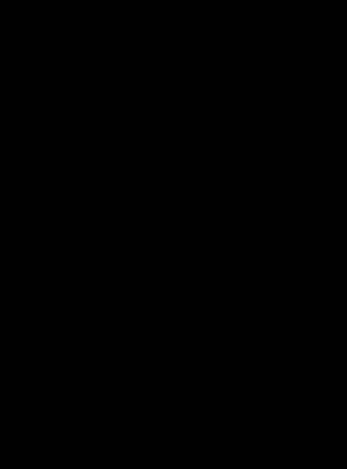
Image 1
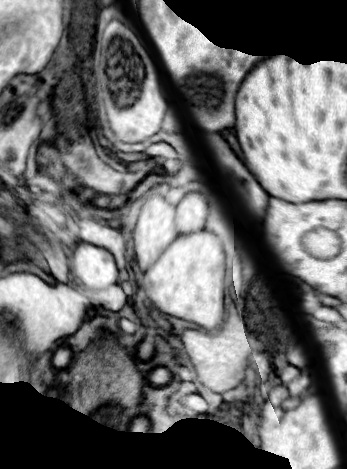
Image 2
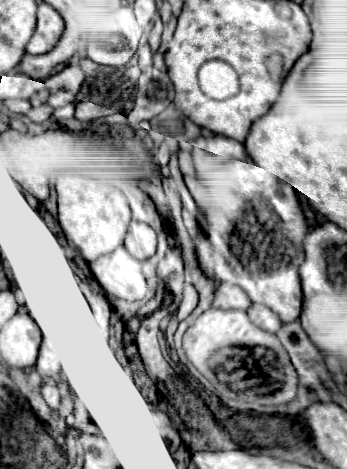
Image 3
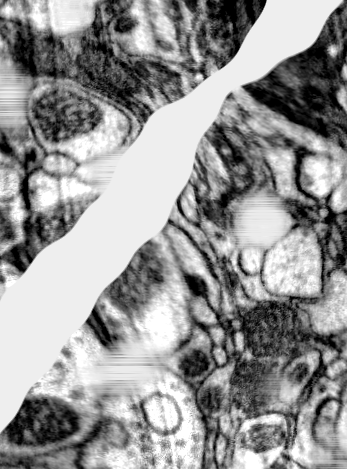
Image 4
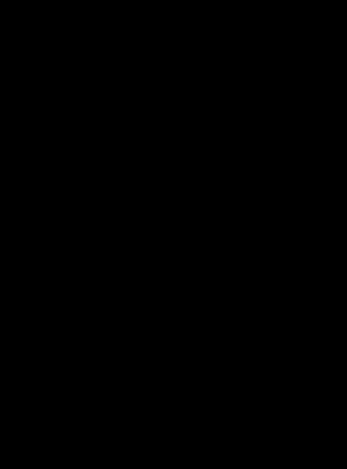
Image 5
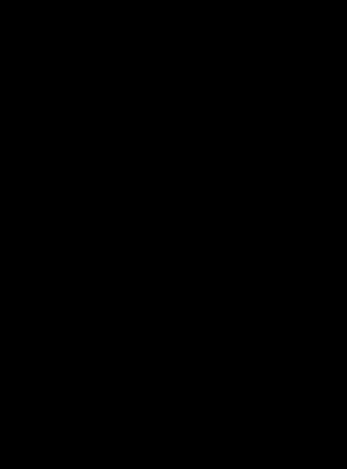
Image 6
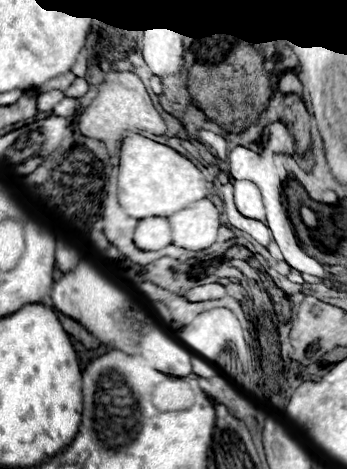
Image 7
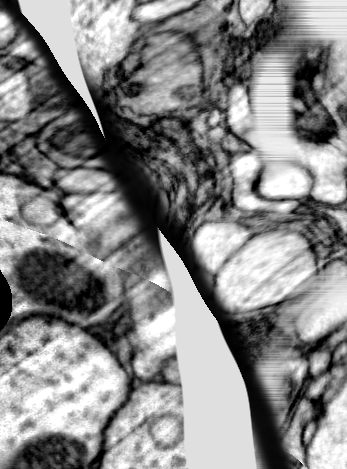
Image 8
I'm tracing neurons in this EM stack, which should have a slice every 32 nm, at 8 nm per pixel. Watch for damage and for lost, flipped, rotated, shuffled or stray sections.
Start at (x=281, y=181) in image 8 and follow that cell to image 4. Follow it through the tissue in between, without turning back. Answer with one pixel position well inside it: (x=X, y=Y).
(x=321, y=175)

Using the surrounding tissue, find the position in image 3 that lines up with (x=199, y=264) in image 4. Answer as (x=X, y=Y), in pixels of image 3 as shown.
(x=200, y=248)

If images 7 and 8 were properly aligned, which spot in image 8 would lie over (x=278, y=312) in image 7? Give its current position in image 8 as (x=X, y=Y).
(x=163, y=130)

